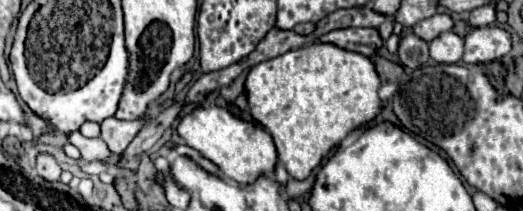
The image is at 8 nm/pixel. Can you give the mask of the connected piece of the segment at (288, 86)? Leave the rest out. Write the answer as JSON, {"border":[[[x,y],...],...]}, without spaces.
{"border":[[[314,42],[308,48],[290,50],[282,56],[256,64],[246,78],[250,114],[270,132],[280,162],[286,166],[288,174],[296,180],[306,180],[312,174],[312,170],[322,162],[322,158],[332,148],[336,148],[352,130],[368,124],[380,114],[382,104],[378,98],[378,88],[380,88],[380,78],[370,58],[342,50],[332,44],[318,44],[318,42]]]}

